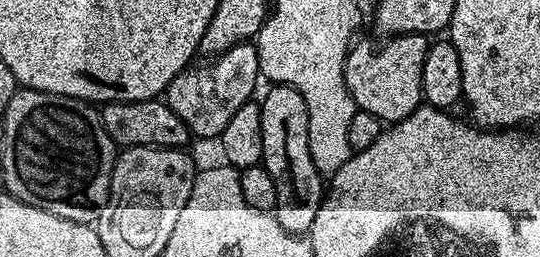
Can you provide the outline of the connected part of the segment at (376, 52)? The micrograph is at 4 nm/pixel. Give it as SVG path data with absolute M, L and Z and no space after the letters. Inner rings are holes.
M396 34L378 41L382 42L358 40L351 45L344 64L344 80L357 109L372 112L372 116L376 116L384 124L393 124L404 120L423 105L422 73L424 60L430 51L431 39L425 34Z

